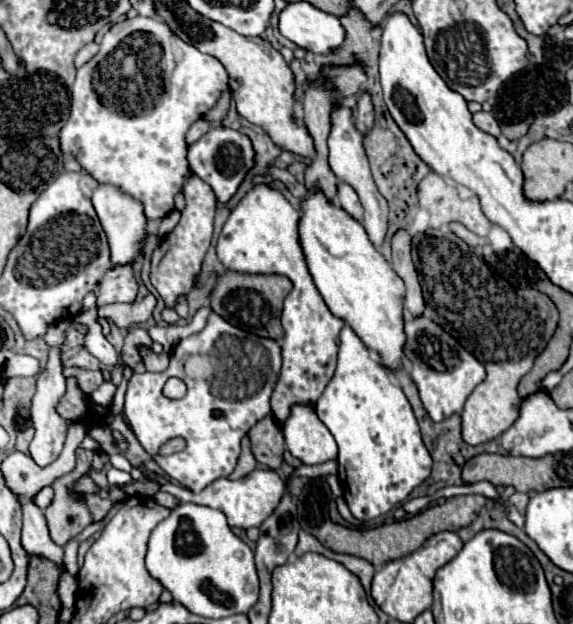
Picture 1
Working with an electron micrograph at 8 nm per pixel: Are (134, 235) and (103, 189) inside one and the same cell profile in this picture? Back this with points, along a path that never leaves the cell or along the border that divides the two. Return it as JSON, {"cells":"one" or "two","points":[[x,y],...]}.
{"cells":"one","points":[[126,211]]}

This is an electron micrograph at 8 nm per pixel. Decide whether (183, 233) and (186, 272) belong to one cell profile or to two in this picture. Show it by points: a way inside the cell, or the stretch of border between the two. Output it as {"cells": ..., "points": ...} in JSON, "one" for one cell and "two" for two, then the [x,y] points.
{"cells":"one","points":[[183,254]]}

